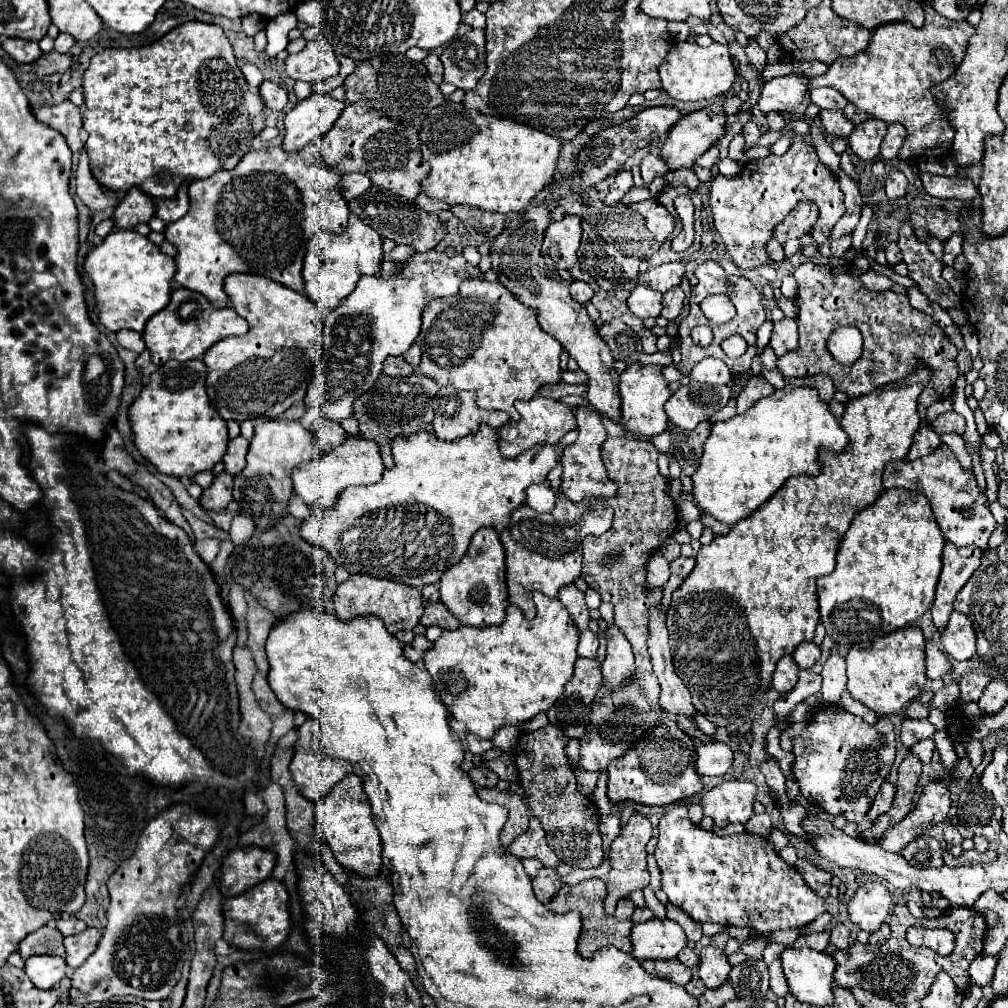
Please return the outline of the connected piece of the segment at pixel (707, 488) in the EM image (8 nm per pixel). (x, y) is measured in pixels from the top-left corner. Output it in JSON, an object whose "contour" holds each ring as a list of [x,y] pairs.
{"contour":[[[788,385],[780,391],[774,391],[774,395],[754,403],[744,415],[734,415],[732,419],[714,423],[698,469],[692,475],[692,501],[696,501],[694,505],[698,505],[702,513],[710,513],[720,523],[736,525],[740,519],[754,513],[768,497],[772,497],[772,493],[776,493],[788,477],[800,473],[816,475],[820,471],[818,447],[824,445],[830,451],[844,451],[846,443],[848,435],[830,415],[828,405],[820,401],[816,389]]]}

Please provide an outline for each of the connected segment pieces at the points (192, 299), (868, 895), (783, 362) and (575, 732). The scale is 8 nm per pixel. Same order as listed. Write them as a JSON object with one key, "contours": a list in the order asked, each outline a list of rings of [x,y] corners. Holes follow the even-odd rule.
{"contours":[[[[178,287],[172,291],[170,303],[148,319],[142,335],[152,355],[152,361],[160,365],[168,359],[176,359],[176,361],[200,359],[208,351],[208,347],[212,347],[218,339],[230,335],[244,335],[246,331],[248,331],[246,319],[242,319],[232,307],[216,309],[200,293]]],[[[870,881],[862,885],[856,891],[854,899],[848,903],[852,923],[856,923],[860,929],[868,933],[880,929],[888,911],[890,911],[890,891],[880,881]]],[[[802,265],[796,269],[794,277],[798,281],[796,321],[800,331],[800,349],[778,359],[780,373],[786,377],[812,377],[826,373],[832,377],[838,391],[848,397],[862,397],[886,383],[904,379],[916,369],[916,363],[922,361],[932,369],[932,381],[922,391],[920,405],[928,407],[952,397],[954,381],[958,377],[958,349],[948,341],[944,331],[936,327],[930,315],[916,311],[908,303],[906,295],[898,295],[894,291],[868,291],[846,273],[832,279],[828,275],[828,267],[822,265]],[[844,325],[858,327],[864,337],[864,351],[852,365],[838,363],[828,351],[830,335]]],[[[578,657],[572,679],[566,683],[564,693],[548,711],[550,723],[560,727],[568,737],[580,739],[588,725],[590,703],[600,689],[600,679],[600,661]]]]}

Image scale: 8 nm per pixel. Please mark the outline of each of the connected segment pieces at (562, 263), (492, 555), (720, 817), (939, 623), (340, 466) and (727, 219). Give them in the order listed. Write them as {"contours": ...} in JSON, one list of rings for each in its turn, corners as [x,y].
{"contours":[[[[576,215],[548,225],[540,251],[548,269],[570,269],[578,261],[580,229],[580,219]]],[[[492,527],[478,529],[464,559],[452,565],[440,579],[440,599],[450,609],[450,613],[460,619],[462,625],[488,627],[500,625],[504,621],[508,593],[504,583],[504,547],[498,535]]],[[[752,781],[720,783],[702,797],[704,815],[712,817],[714,823],[720,827],[734,821],[748,823],[750,817],[754,815],[752,811],[754,797],[756,797],[756,783]]],[[[952,543],[944,545],[942,573],[932,605],[932,619],[938,629],[944,629],[952,613],[954,597],[966,585],[970,575],[980,567],[980,555],[980,547],[956,547]]],[[[346,435],[340,447],[334,447],[318,459],[302,463],[296,471],[292,471],[294,493],[300,495],[306,505],[322,505],[322,509],[328,509],[334,505],[340,491],[350,485],[372,485],[382,479],[382,471],[384,463],[376,443],[372,443],[372,439],[364,439],[362,435]]],[[[794,141],[782,157],[770,155],[766,159],[748,161],[736,177],[724,177],[718,173],[710,181],[710,209],[714,227],[720,233],[732,261],[744,271],[754,271],[772,263],[766,243],[772,239],[774,227],[784,221],[798,201],[804,199],[818,205],[820,219],[812,227],[812,235],[816,243],[822,243],[830,237],[832,227],[846,211],[844,195],[840,191],[838,177],[818,159],[816,147],[806,141]]]]}

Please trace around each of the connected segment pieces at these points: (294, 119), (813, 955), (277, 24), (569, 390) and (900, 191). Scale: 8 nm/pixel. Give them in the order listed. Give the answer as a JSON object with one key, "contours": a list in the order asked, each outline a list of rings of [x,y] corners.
{"contours":[[[[312,93],[308,99],[298,101],[298,105],[284,119],[284,151],[300,151],[318,137],[326,135],[340,117],[342,109],[344,103],[334,101],[322,93]]],[[[784,949],[782,969],[788,979],[788,989],[798,1001],[830,1007],[834,1003],[832,983],[836,963],[826,951]]],[[[292,12],[278,15],[276,19],[270,19],[266,25],[266,37],[268,37],[268,45],[266,45],[266,55],[268,57],[276,57],[282,49],[286,49],[286,45],[290,43],[288,33],[290,29],[294,29],[298,23],[296,15]]],[[[548,383],[544,387],[540,387],[540,395],[550,397],[550,399],[560,399],[566,395],[582,395],[586,391],[586,385],[568,385],[568,383]]],[[[892,169],[886,177],[886,183],[884,183],[884,189],[886,189],[886,195],[890,199],[900,199],[904,197],[906,189],[908,189],[908,179],[906,175],[900,171],[900,169]]]]}

